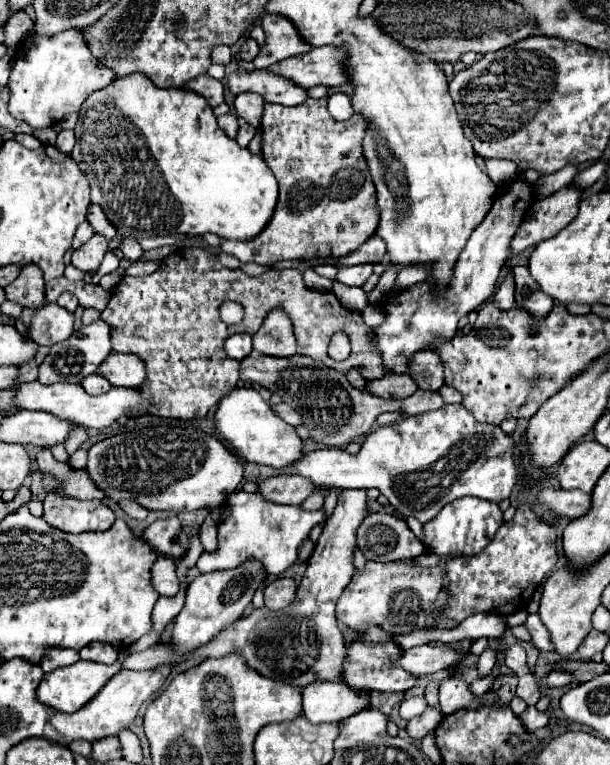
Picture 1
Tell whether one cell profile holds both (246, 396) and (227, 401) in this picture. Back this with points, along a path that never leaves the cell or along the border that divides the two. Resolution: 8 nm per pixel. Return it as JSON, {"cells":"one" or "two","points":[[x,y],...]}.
{"cells":"one","points":[[236,400]]}

